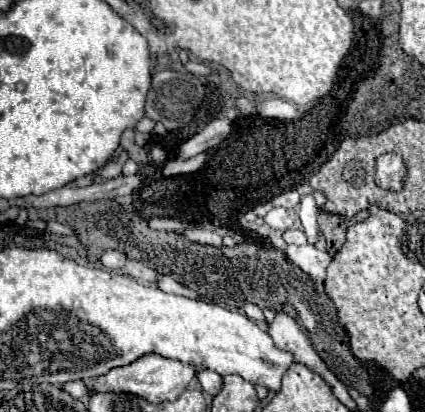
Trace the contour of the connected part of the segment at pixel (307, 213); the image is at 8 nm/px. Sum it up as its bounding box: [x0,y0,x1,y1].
[299,192,319,244]

